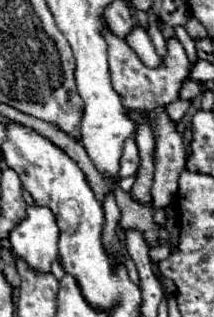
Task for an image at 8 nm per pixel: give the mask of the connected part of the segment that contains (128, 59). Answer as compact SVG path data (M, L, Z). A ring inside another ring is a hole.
M103 24L103 38L107 40L109 46L109 72L111 72L111 84L115 92L119 92L123 100L123 108L127 116L135 122L135 142L141 154L141 164L135 174L135 184L131 188L131 198L143 206L151 204L151 184L153 184L153 170L155 170L155 146L157 138L153 132L153 122L151 122L151 112L161 106L169 106L169 102L177 100L177 92L181 88L181 78L187 76L189 64L179 60L179 54L175 54L175 38L171 38L171 48L167 50L165 62L159 68L147 68L141 58L135 54L135 50L125 42L119 40L105 24Z

